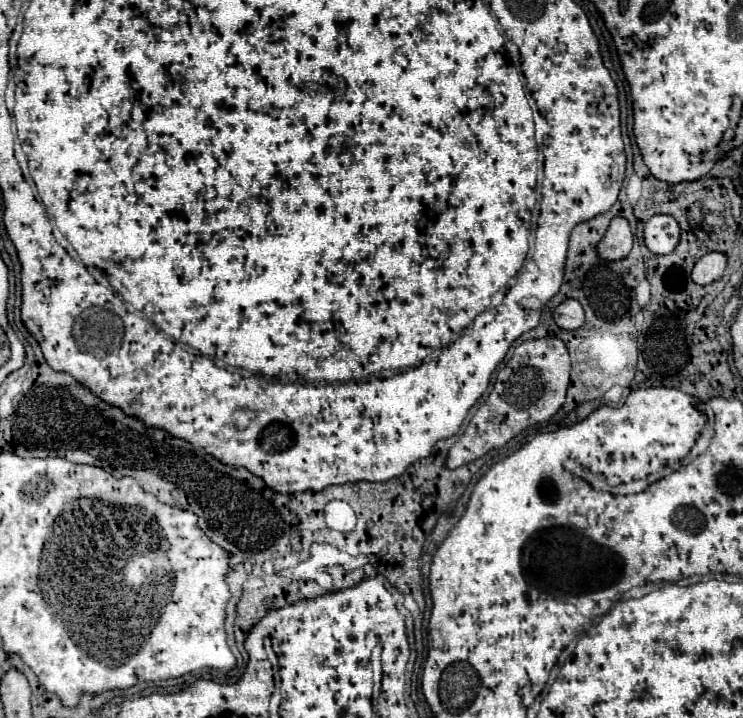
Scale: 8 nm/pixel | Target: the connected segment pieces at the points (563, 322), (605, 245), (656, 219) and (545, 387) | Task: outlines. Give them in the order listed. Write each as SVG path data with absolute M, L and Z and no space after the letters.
M568 299L568 301L560 303L554 309L552 317L554 317L554 321L556 321L556 325L560 329L572 331L572 329L582 327L582 323L584 323L584 309L580 307L580 303L576 299Z
M612 219L606 235L600 239L600 259L620 261L626 259L632 249L632 231L626 219Z
M654 215L644 225L644 243L654 255L666 255L674 251L680 241L680 227L670 215Z
M544 337L524 341L514 349L512 359L498 371L496 383L488 401L476 411L464 435L448 451L446 467L456 469L474 459L480 459L492 449L504 447L520 431L548 421L564 403L570 377L570 355L558 337Z

